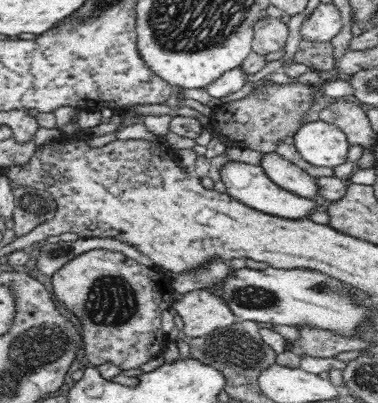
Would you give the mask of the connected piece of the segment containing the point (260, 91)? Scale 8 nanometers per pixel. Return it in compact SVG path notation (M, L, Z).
M296 80L258 86L244 98L211 108L208 122L210 132L228 147L250 148L260 153L274 152L279 142L292 137L306 123L305 114L313 105L315 94L314 87Z

